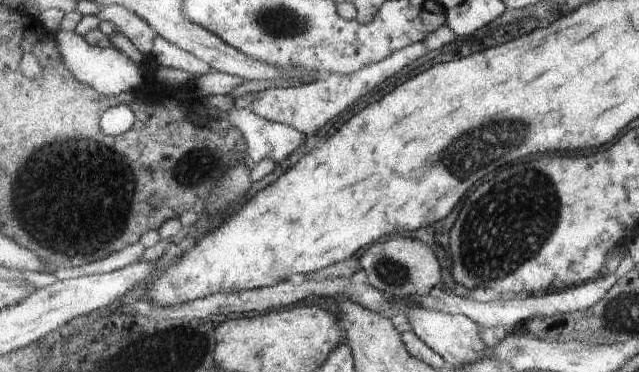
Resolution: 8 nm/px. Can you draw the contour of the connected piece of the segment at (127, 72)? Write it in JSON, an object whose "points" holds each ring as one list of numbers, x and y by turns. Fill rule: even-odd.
{"points":[[61,31,55,37,57,48,67,72,71,72,79,82,91,86,103,96,119,96,125,92,140,90,145,84,144,72,133,60,127,58,122,51,91,46,87,40,77,32]]}

